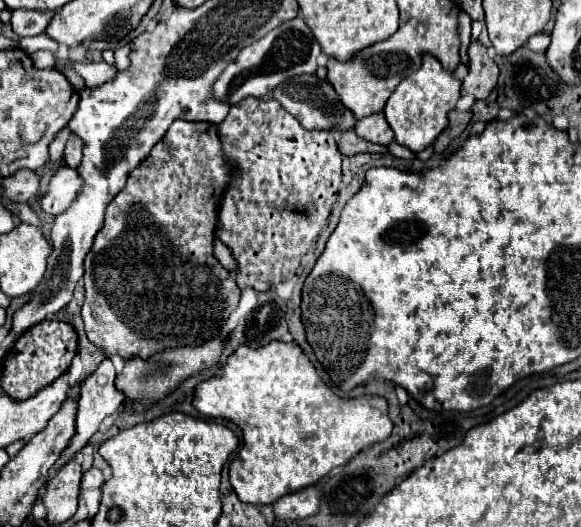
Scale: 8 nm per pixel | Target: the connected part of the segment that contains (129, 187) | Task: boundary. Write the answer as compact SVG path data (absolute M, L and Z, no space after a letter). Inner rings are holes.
M174 120L166 136L152 148L150 156L130 172L124 190L108 204L104 226L96 234L94 246L84 262L86 300L82 306L82 320L88 340L106 356L118 354L124 360L150 358L168 348L200 346L220 334L240 300L240 288L234 274L230 274L214 256L218 206L228 186L228 176L232 174L236 174L236 170L222 152L218 126L188 120ZM130 240L134 240L136 250L140 250L138 242L150 242L152 252L142 252L142 266L146 268L136 268L136 262L130 266ZM176 258L182 262L180 268L174 266Z

